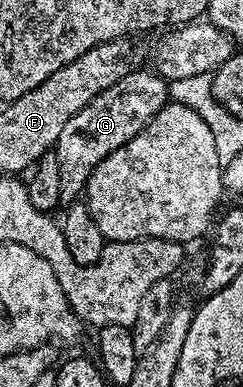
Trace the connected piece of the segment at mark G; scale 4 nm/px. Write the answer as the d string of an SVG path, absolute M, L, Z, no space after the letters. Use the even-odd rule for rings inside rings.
M138 69L129 73L127 76L122 77L121 81L117 81L115 85L109 85L104 92L101 92L99 96L93 97L91 101L75 117L71 117L68 122L65 124L65 129L62 130L60 139L56 141L54 145L55 156L57 161L61 165L61 204L70 205L80 198L84 194L87 179L93 173L93 169L97 165L101 165L101 161L105 161L105 157L109 157L109 153L113 153L117 149L121 149L130 139L137 137L137 133L141 133L141 129L145 129L145 125L149 125L149 121L152 117L156 115L160 109L169 102L169 83L168 80L161 78L159 75L156 75L154 70L147 69Z

